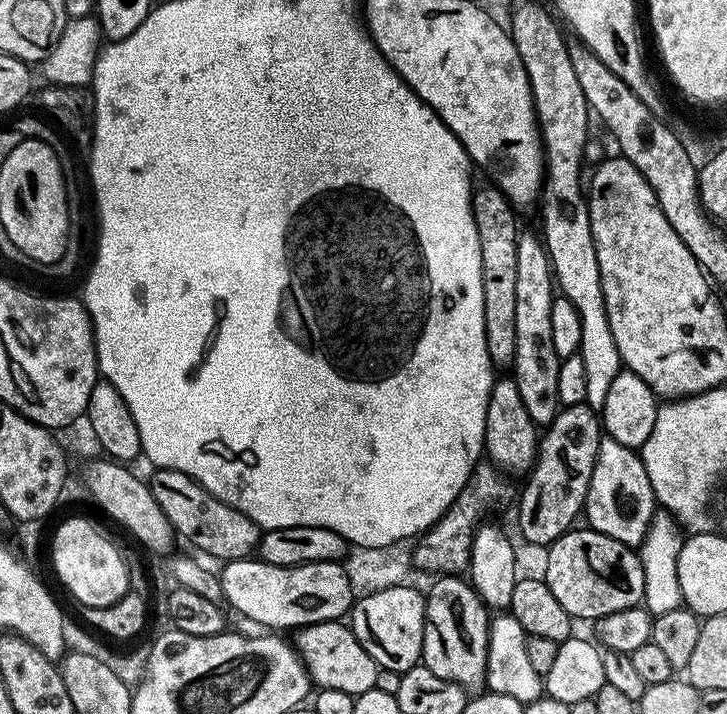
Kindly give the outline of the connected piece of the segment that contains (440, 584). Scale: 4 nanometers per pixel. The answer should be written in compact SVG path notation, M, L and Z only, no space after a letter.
M444 574L432 589L427 589L424 602L423 667L434 670L469 694L485 691L488 675L488 629L490 612L467 579Z

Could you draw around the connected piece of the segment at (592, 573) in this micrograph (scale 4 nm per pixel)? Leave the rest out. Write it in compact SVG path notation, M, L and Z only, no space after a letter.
M576 526L562 533L554 543L547 545L546 552L548 552L548 561L544 564L542 579L550 586L550 594L554 594L558 602L562 602L562 610L566 610L568 615L577 621L595 622L604 616L637 607L643 601L644 567L639 555L629 545L601 532L595 532L593 528Z

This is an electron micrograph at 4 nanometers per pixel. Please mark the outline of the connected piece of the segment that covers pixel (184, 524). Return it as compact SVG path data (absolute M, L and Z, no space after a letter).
M161 468L153 471L150 487L162 514L196 548L201 548L208 556L219 562L246 560L257 551L262 535L259 524L255 524L246 514L230 507L218 497L212 496L200 483L178 470Z

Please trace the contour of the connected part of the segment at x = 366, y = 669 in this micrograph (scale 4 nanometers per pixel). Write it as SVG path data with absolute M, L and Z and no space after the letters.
M327 620L325 624L305 624L295 636L294 648L317 689L342 690L358 697L374 688L378 666L347 623Z

